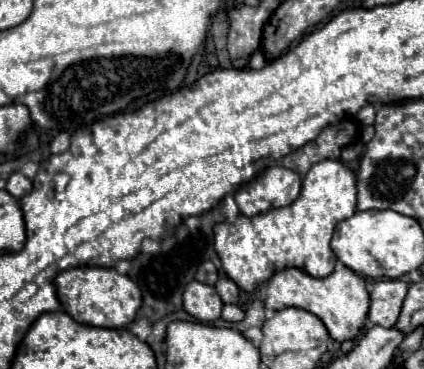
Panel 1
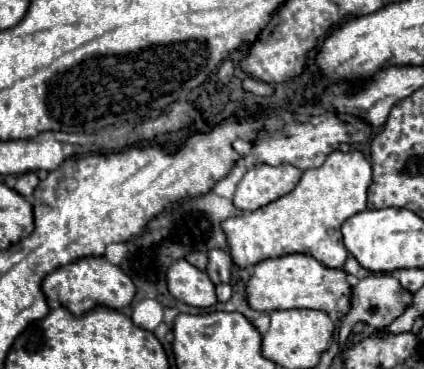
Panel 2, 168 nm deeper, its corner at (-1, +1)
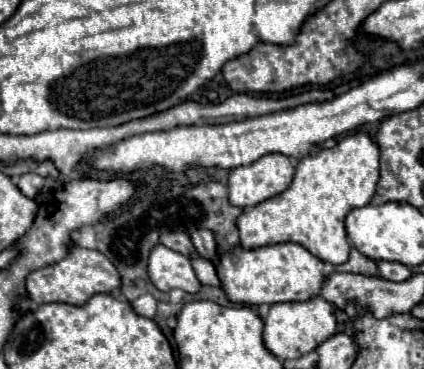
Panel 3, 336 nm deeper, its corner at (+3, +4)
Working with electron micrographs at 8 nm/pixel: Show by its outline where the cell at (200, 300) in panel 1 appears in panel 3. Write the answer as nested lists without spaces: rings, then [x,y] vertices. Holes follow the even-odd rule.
[[[156,245],[152,249],[148,259],[148,275],[160,291],[178,287],[186,293],[198,293],[202,287],[190,259],[164,245]]]

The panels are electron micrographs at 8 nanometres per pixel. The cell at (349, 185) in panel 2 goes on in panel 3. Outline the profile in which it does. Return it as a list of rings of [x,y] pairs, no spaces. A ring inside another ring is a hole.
[[[350,133],[342,141],[338,141],[334,149],[322,149],[314,157],[304,157],[296,167],[294,181],[284,193],[250,207],[236,219],[236,227],[240,231],[240,245],[244,249],[258,249],[266,245],[292,241],[302,245],[304,249],[308,249],[312,255],[316,255],[326,263],[332,263],[332,265],[344,263],[350,253],[350,241],[346,237],[344,219],[350,209],[364,207],[370,203],[378,183],[378,159],[380,159],[380,151],[366,133]]]

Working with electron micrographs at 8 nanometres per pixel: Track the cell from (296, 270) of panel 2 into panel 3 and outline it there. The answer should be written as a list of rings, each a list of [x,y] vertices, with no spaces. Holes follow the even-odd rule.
[[[280,243],[260,249],[242,249],[238,245],[220,257],[216,269],[226,297],[232,303],[242,303],[242,305],[310,301],[316,295],[320,295],[326,279],[324,263],[296,243]]]

